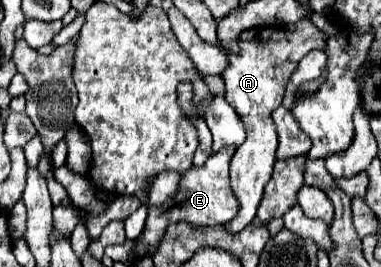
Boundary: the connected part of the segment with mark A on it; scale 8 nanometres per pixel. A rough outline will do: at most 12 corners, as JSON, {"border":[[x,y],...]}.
{"border":[[310,20],[240,34],[220,74],[246,126],[230,162],[240,202],[224,228],[256,218],[276,162],[270,114],[326,34]]}

